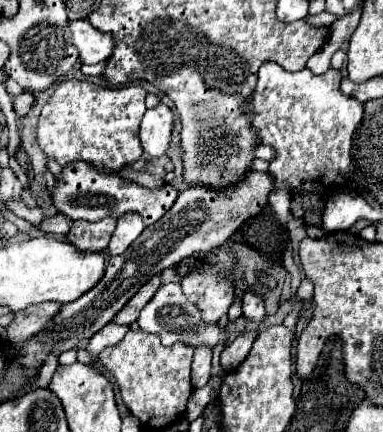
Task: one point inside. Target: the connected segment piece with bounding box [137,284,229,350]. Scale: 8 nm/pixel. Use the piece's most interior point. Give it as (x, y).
(170, 315)

